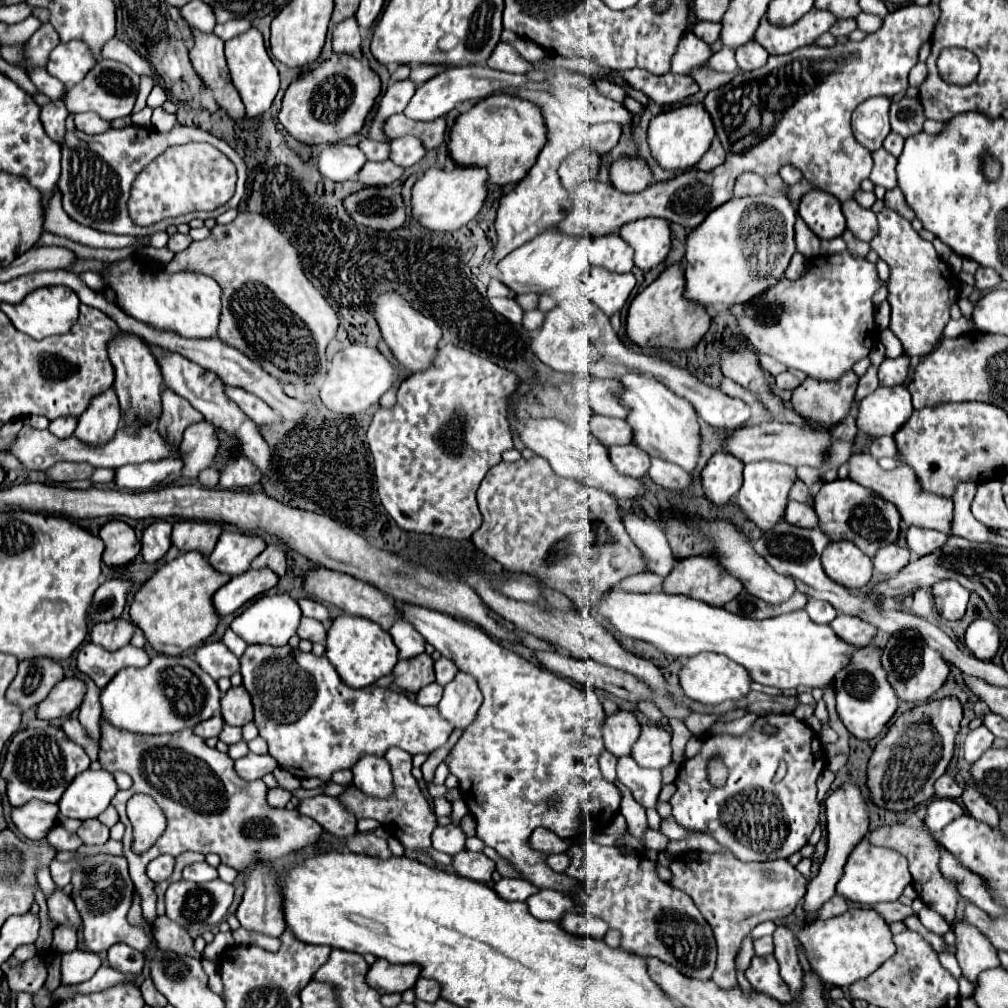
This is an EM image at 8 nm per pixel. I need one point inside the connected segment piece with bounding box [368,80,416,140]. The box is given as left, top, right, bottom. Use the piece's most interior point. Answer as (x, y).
(398, 94)

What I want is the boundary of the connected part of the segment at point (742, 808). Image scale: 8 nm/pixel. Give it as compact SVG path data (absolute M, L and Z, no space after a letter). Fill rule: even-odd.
M770 714L762 716L754 722L752 730L744 736L708 736L702 752L696 758L690 758L682 764L678 778L674 782L676 792L670 800L672 816L674 820L692 832L702 832L718 840L722 846L730 848L732 854L744 862L768 862L778 858L790 858L794 852L800 852L806 844L814 828L818 826L820 816L820 804L816 800L816 778L820 776L824 768L824 752L822 742L818 734L806 726L802 720L798 720L792 714ZM774 726L774 734L766 734L762 728ZM720 758L724 760L724 766L728 768L728 778L724 786L712 786L708 782L708 760ZM778 762L786 762L788 772L786 776L774 784L774 772L778 768Z

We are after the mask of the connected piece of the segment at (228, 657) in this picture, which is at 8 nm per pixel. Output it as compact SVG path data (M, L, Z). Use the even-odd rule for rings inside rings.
M208 642L196 648L194 658L198 666L210 674L214 680L230 678L240 670L240 660L222 644L222 642Z

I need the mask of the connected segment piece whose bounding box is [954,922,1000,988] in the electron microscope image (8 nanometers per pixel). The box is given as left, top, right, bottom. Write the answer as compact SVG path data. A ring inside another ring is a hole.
M958 922L954 926L954 934L956 934L956 958L962 968L962 976L970 980L972 986L976 988L978 974L1000 966L996 948L978 928L968 926L966 922Z

